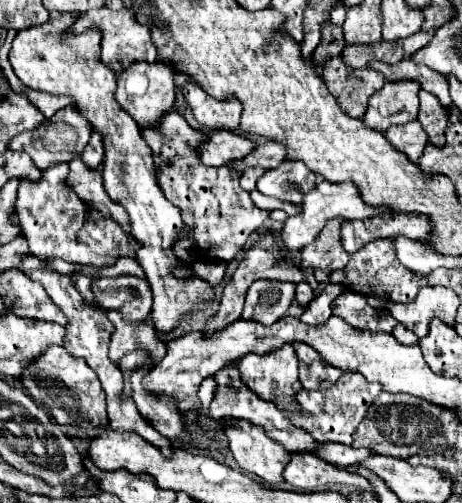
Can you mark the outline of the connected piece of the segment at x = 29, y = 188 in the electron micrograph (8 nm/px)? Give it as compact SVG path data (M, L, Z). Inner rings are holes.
M52 164L46 170L42 170L40 180L28 182L22 180L18 186L18 200L16 200L16 212L20 218L22 234L28 238L30 252L40 258L62 258L66 262L74 264L92 264L92 266L114 266L120 254L94 254L88 248L80 248L76 240L76 232L82 228L86 218L86 204L80 202L80 198L66 186L68 178L68 164Z

